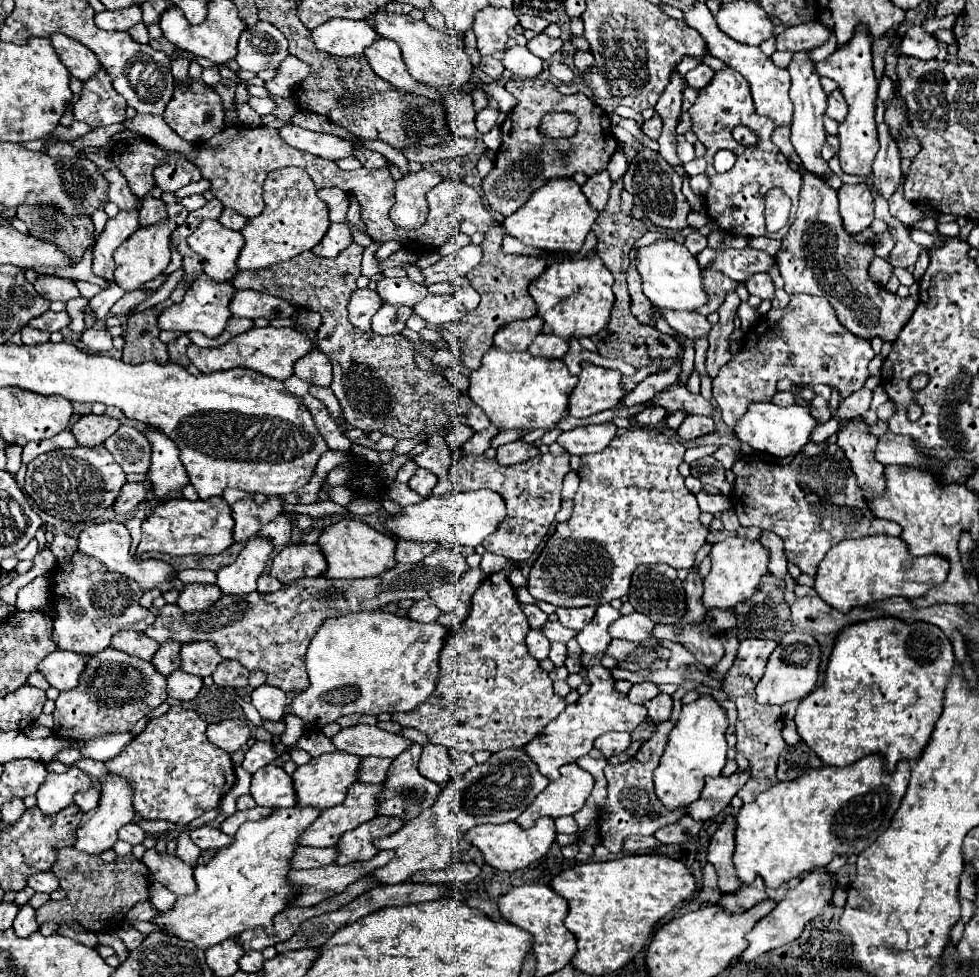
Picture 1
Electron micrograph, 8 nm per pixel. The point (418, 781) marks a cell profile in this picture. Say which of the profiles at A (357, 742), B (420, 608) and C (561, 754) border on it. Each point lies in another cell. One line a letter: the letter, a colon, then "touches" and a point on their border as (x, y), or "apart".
A: touches (402, 752)
B: apart
C: apart

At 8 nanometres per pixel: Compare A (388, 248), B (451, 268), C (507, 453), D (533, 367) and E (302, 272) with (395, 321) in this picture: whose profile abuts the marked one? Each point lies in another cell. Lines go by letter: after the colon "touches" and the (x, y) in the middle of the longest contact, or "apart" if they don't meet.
A: apart
B: apart
C: apart
D: apart
E: touches (386, 334)

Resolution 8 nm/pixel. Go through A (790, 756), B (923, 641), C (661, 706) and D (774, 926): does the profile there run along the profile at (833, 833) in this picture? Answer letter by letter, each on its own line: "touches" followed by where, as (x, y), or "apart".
A: touches (801, 775)
B: touches (870, 754)
C: apart
D: touches (812, 870)

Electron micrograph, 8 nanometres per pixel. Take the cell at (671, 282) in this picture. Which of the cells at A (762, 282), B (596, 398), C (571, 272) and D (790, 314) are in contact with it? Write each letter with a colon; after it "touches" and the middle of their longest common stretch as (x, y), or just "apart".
A: apart
B: apart
C: apart
D: apart

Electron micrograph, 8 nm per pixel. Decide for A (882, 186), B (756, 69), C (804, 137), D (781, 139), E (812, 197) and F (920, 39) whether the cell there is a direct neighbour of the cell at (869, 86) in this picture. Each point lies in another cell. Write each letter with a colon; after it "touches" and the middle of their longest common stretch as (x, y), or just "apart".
A: touches (878, 148)
B: apart
C: touches (815, 71)
D: apart
E: apart
F: apart

